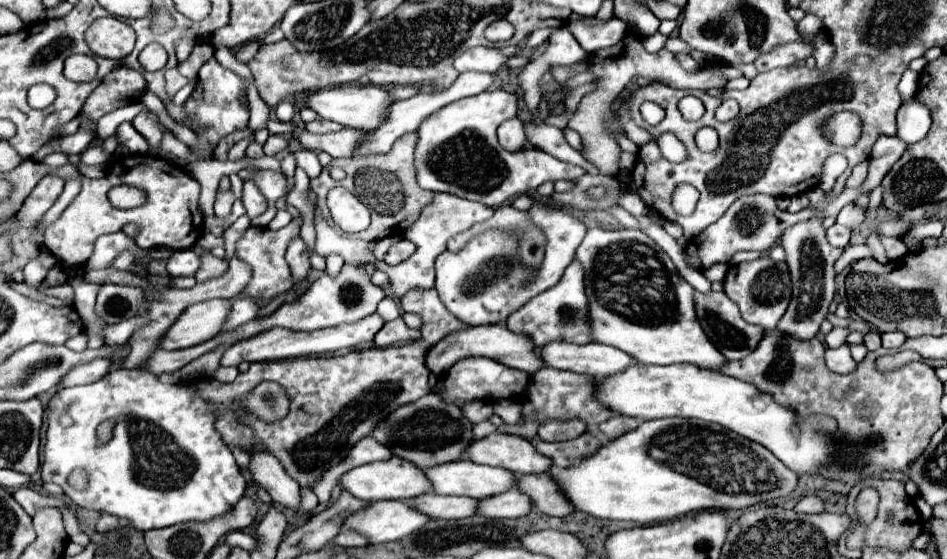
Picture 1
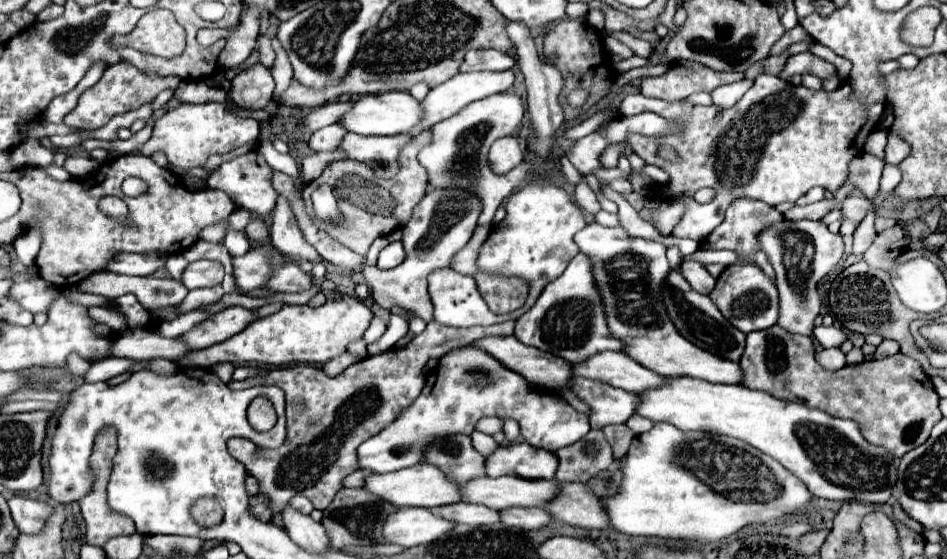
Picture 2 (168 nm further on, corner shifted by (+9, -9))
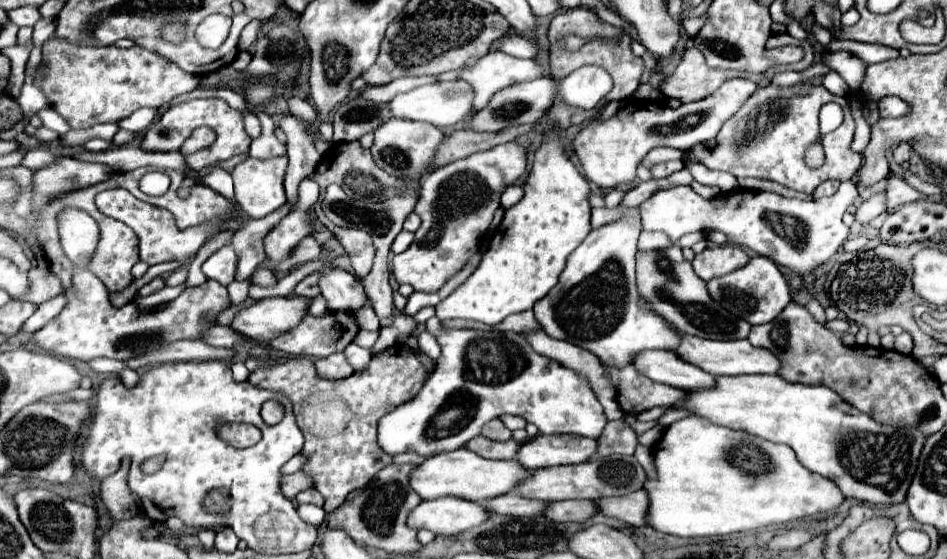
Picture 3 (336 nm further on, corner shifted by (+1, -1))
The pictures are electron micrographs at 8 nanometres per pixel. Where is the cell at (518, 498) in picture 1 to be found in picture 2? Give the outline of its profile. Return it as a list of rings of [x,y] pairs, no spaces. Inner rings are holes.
[[[512,506],[500,512],[500,522],[512,528],[522,528],[522,530],[538,530],[546,526],[552,518],[544,508],[522,508],[522,506]]]

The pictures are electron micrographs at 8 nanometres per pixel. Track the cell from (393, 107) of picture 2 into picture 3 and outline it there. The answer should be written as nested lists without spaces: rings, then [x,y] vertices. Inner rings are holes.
[[[452,80],[452,82],[434,82],[434,84],[418,86],[406,94],[398,94],[390,102],[390,110],[396,118],[420,120],[420,122],[430,122],[438,128],[446,128],[446,126],[456,126],[456,124],[468,120],[474,114],[472,102],[474,102],[472,86],[462,80]]]

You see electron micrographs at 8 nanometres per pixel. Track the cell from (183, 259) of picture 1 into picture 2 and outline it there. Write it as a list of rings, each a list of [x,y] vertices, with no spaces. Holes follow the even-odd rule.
[[[198,260],[188,264],[188,268],[182,274],[182,284],[188,290],[194,288],[206,288],[206,286],[214,286],[220,284],[224,278],[224,268],[220,262],[212,262],[212,260]]]

